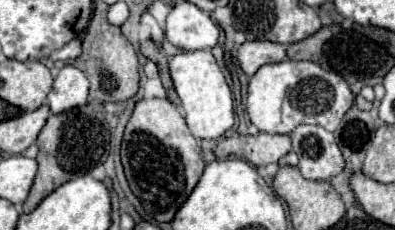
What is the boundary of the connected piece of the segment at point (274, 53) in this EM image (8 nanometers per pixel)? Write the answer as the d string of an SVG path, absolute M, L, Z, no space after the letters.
M246 41L238 49L238 63L242 71L252 77L266 63L286 61L286 47L270 41Z

